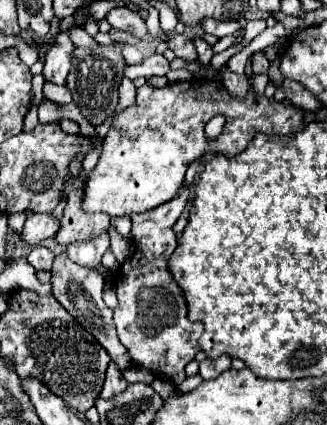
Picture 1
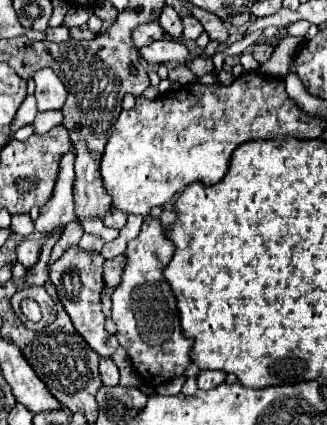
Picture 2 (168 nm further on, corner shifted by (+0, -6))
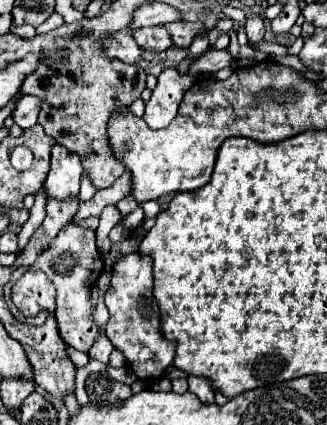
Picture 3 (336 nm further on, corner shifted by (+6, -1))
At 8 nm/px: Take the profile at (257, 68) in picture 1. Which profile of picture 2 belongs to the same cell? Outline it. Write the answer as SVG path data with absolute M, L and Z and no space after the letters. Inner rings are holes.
M260 43L254 47L254 59L258 61L258 65L262 65L264 61L268 61L268 57L272 55L272 45L270 43Z

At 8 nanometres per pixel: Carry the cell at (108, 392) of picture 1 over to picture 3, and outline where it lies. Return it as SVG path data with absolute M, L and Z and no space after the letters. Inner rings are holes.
M100 334L100 336L94 340L94 344L92 344L92 348L90 348L88 356L90 356L90 358L94 358L94 360L100 360L102 364L108 364L108 358L110 358L112 350L114 350L114 346L110 344L108 336Z

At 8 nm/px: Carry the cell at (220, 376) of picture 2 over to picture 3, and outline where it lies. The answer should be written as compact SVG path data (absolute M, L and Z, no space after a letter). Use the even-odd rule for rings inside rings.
M188 376L188 392L192 392L194 396L198 396L198 400L202 404L214 404L214 392L210 388L210 382L206 382L206 378L198 378L198 376Z

